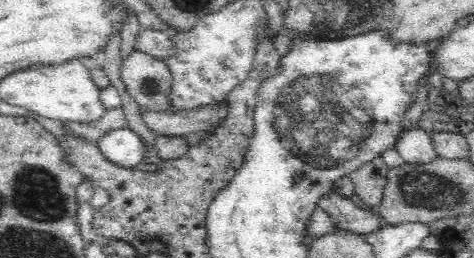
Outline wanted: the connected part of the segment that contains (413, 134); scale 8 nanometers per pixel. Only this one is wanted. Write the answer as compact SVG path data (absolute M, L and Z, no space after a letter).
M419 126L401 132L393 149L408 164L416 163L417 165L423 165L438 158L438 154L433 149L430 134Z

